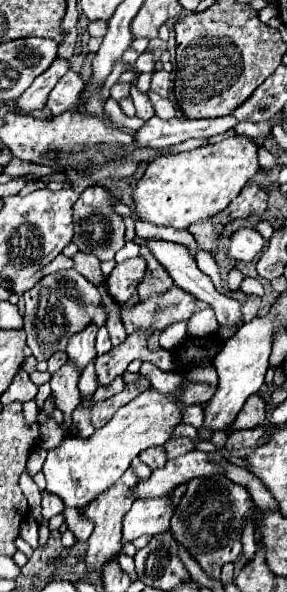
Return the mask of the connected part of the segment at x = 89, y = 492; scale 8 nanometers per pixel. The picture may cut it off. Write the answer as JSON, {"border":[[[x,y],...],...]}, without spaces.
{"border":[[[147,390],[147,392],[139,394],[129,404],[119,408],[115,412],[115,416],[103,428],[97,428],[89,438],[69,436],[63,440],[63,444],[59,444],[59,448],[47,450],[49,454],[43,464],[43,474],[47,478],[47,490],[61,496],[61,500],[69,508],[85,508],[87,504],[91,504],[91,500],[95,500],[95,496],[103,494],[107,488],[111,488],[123,476],[123,472],[129,468],[131,460],[141,450],[151,448],[151,446],[163,446],[179,422],[181,422],[179,404],[171,396],[163,396],[157,390]]]}

